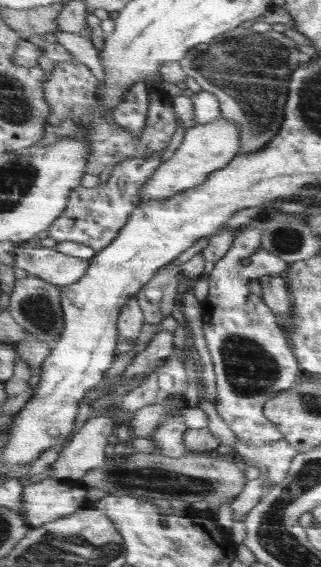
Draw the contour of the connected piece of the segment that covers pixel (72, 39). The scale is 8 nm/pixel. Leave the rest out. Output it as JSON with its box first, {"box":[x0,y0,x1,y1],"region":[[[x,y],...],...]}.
{"box":[54,30,106,87],"region":[[[57,30],[54,36],[56,41],[63,45],[75,59],[87,65],[92,75],[98,80],[98,87],[102,87],[106,75],[104,75],[104,67],[102,67],[98,51],[94,47],[91,38],[60,30]]]}

